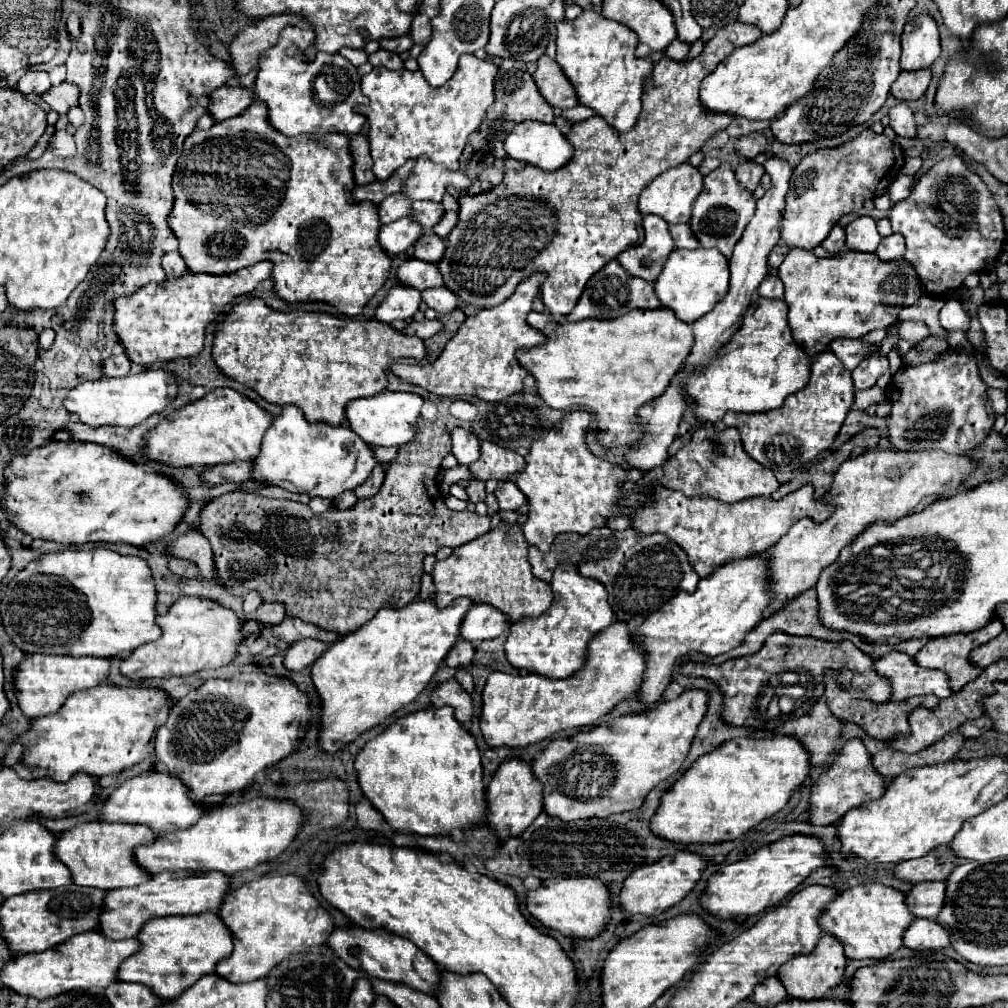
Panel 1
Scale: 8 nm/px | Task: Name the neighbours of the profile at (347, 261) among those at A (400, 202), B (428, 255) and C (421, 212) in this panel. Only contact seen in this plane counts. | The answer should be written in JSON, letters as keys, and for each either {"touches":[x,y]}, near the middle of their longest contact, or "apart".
{"A":{"touches":[377,214]},"B":"apart","C":"apart"}

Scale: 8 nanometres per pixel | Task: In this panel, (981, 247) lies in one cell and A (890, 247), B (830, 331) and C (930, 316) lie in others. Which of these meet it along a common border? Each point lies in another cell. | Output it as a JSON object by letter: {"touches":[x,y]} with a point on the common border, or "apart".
{"A":{"touches":[904,242]},"B":{"touches":[916,273]},"C":{"touches":[935,294]}}

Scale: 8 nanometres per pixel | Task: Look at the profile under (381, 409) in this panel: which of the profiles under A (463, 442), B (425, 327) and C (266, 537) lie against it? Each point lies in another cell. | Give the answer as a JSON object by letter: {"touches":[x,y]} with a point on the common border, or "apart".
{"A":"apart","B":"apart","C":{"touches":[413,437]}}

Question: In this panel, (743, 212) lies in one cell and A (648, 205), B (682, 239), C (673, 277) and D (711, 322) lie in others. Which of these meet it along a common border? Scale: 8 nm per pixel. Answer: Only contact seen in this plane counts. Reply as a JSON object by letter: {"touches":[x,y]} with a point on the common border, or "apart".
{"A":{"touches":[695,199]},"B":{"touches":[693,234]},"C":{"touches":[716,249]},"D":{"touches":[744,229]}}

